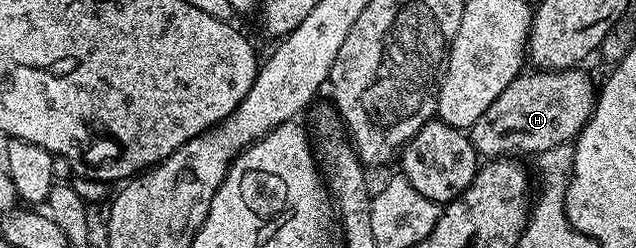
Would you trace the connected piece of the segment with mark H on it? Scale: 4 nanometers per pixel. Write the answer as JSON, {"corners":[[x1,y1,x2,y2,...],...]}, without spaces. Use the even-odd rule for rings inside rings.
{"corners":[[579,66,562,70,531,70,531,73,528,71,513,78,513,82,497,94,497,102,493,102,493,106,489,106,489,110,485,110,485,114,481,114,481,118,477,118,475,125,469,129,471,145,480,157,519,158,522,152,542,154,559,144,574,141,579,131,587,125,597,99,597,84,583,70]]}

